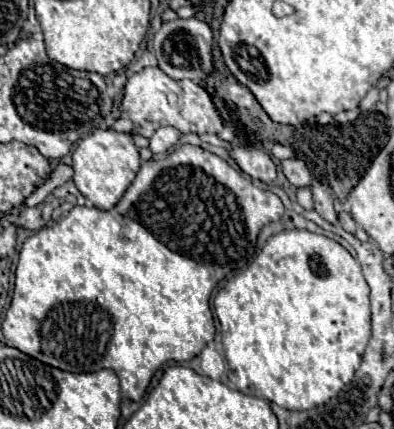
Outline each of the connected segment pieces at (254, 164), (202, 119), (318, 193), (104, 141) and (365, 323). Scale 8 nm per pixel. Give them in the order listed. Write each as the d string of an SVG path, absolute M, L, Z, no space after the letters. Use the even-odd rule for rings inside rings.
M243 146L243 148L231 148L229 154L237 162L237 166L251 178L257 178L265 184L271 184L275 180L277 170L271 156L265 150L257 146Z
M143 68L135 72L123 90L121 110L135 124L135 132L151 138L161 126L175 126L183 134L219 134L223 130L223 118L219 116L211 94L193 80L173 80L161 68Z
M313 180L311 192L313 192L315 210L317 210L327 222L335 224L335 222L337 222L337 212L335 212L335 206L333 206L333 196L331 196L329 186L325 186L325 184L319 182L319 180Z
M95 130L77 144L71 166L75 172L73 182L79 188L79 192L89 202L93 202L93 206L101 210L111 210L119 202L127 186L133 182L135 174L139 172L141 158L129 134L115 132L115 130Z
M283 230L279 234L273 234L265 246L259 249L255 242L255 254L247 260L245 266L237 266L235 270L227 272L223 280L217 282L217 286L211 290L209 296L209 310L213 314L213 326L215 326L215 334L213 340L215 342L215 350L225 358L225 372L221 376L221 382L225 382L230 388L241 390L243 394L249 396L257 396L269 402L275 402L287 410L309 410L313 406L325 404L329 398L337 396L337 392L347 386L355 374L355 368L359 368L361 358L363 358L363 350L369 342L371 336L371 308L369 308L369 286L363 278L361 266L357 264L357 260L335 240L309 232L309 230Z

